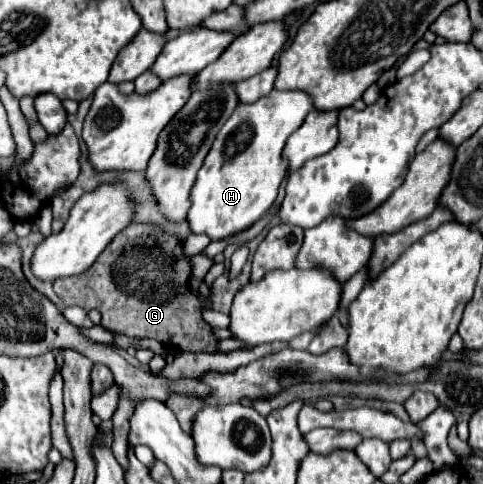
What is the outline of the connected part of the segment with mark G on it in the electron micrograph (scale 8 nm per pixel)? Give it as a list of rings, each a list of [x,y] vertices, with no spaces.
[[[131,223],[125,231],[121,231],[97,257],[89,271],[69,277],[57,279],[53,283],[53,291],[59,295],[65,307],[79,305],[81,309],[99,309],[103,315],[103,327],[111,331],[125,333],[129,337],[151,337],[161,341],[167,347],[179,347],[183,351],[205,351],[215,353],[217,339],[211,333],[211,327],[201,319],[201,301],[189,291],[189,259],[183,257],[183,243],[171,235],[151,229],[149,225]]]

